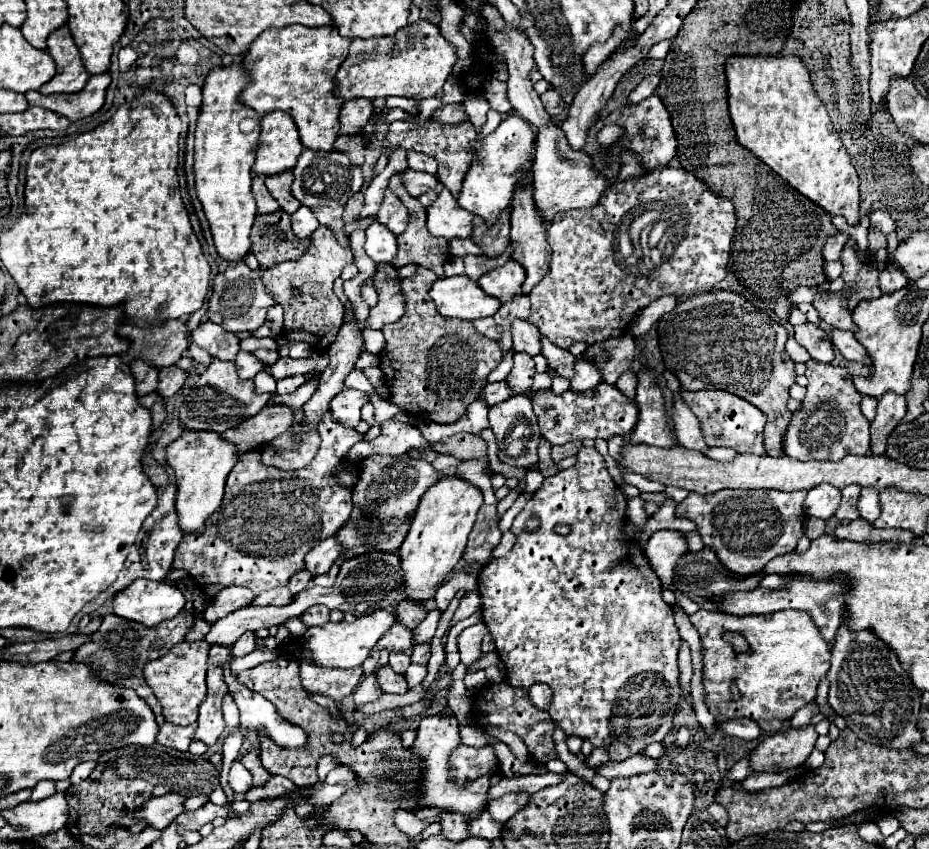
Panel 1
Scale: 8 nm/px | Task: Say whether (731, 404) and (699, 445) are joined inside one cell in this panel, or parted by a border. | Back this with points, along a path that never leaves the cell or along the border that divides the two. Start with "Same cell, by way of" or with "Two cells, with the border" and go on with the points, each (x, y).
Two cells, with the border (680, 393), (681, 399), (699, 420), (701, 433), (706, 444), (710, 444), (711, 449)

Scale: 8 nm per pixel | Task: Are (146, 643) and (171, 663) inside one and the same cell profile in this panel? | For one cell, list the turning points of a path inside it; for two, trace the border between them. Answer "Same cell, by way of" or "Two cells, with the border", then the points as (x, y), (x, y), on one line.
Two cells, with the border (160, 704), (153, 690), (145, 683), (143, 669), (148, 662), (159, 659), (159, 657), (166, 655), (167, 651), (171, 650), (171, 647), (185, 641)

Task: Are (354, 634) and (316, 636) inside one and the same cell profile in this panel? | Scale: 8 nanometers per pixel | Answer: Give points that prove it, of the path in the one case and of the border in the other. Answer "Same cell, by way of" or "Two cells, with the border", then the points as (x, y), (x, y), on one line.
Same cell, by way of (337, 647)

